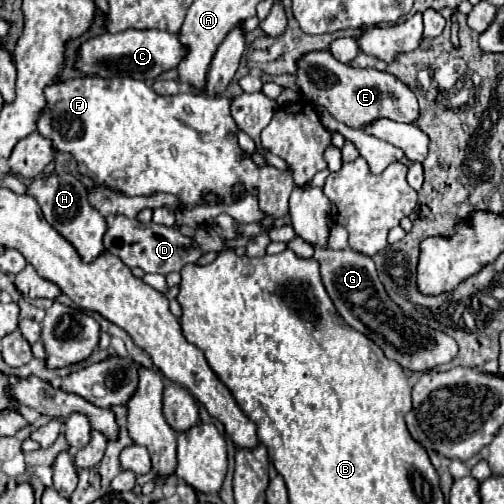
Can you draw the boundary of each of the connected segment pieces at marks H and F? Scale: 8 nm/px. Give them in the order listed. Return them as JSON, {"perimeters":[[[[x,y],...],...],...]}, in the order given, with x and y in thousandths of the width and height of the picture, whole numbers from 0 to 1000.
{"perimeters":[[[[99,347],[99,351],[71,351],[60,367],[56,367],[56,387],[63,387],[91,438],[127,470],[135,474],[147,494],[155,498],[155,506],[163,510],[163,518],[179,522],[190,510],[198,510],[206,502],[206,458],[210,458],[210,435],[175,403],[175,387],[171,387],[171,371],[147,351],[147,347]]],[[[155,153],[155,157],[135,157],[135,161],[115,161],[115,165],[103,165],[95,173],[87,173],[87,192],[91,192],[91,212],[87,220],[79,224],[75,232],[75,264],[95,272],[107,288],[111,300],[135,300],[151,312],[155,319],[155,339],[171,351],[179,351],[183,359],[190,363],[206,363],[230,379],[242,379],[258,391],[266,387],[298,387],[298,383],[345,383],[357,391],[357,407],[361,411],[385,411],[385,407],[397,407],[397,387],[409,383],[409,379],[421,379],[421,383],[433,383],[437,391],[444,391],[440,403],[460,403],[460,367],[464,363],[480,363],[488,371],[488,383],[500,379],[504,371],[512,375],[512,399],[516,399],[516,415],[532,427],[520,446],[528,450],[540,450],[540,435],[548,431],[560,431],[560,427],[571,427],[571,391],[579,383],[579,347],[571,347],[571,339],[556,339],[540,327],[528,327],[528,331],[508,331],[500,323],[496,312],[476,312],[480,300],[472,292],[472,280],[468,280],[468,244],[460,240],[456,248],[456,204],[460,196],[444,192],[444,188],[429,188],[429,192],[417,192],[417,188],[401,188],[401,185],[353,185],[353,188],[313,188],[306,177],[298,177],[286,161],[274,161],[274,157],[262,157],[262,153],[226,153],[222,157],[222,169],[210,161],[210,157],[198,157],[198,153]]]]}

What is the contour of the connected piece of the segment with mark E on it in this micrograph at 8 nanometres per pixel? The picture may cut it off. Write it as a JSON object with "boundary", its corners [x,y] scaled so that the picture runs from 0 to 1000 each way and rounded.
{"boundary":[[[651,101],[611,105],[591,125],[591,169],[619,208],[647,212],[667,240],[698,256],[722,256],[746,236],[825,244],[833,232],[825,188],[794,157],[750,137],[698,137],[694,129],[667,121]]]}

